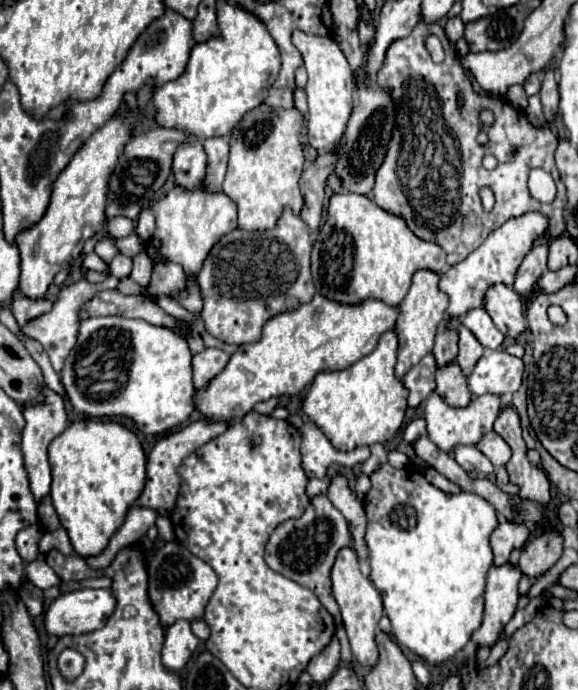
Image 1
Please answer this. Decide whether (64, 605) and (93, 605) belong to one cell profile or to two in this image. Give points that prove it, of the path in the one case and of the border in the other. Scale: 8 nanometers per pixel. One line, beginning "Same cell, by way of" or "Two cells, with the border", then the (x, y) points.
Same cell, by way of (79, 608)

